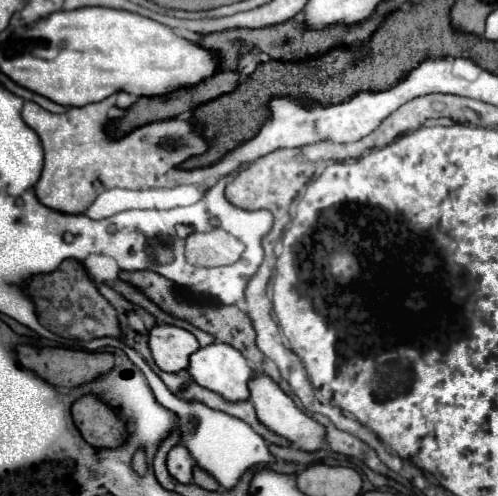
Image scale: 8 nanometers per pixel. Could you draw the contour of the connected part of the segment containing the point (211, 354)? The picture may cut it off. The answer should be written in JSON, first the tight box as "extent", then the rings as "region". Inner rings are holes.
{"extent":[187,342,253,402],"region":[[[213,342],[213,344],[209,344],[209,346],[199,348],[197,352],[191,354],[187,372],[191,374],[191,378],[193,378],[199,386],[209,388],[209,390],[221,394],[221,396],[223,396],[225,400],[229,400],[229,402],[239,402],[239,400],[247,400],[247,398],[249,398],[247,382],[253,378],[253,370],[251,370],[251,366],[247,364],[247,360],[243,358],[243,354],[241,354],[239,350],[235,350],[233,346],[229,346],[229,344]]]}

